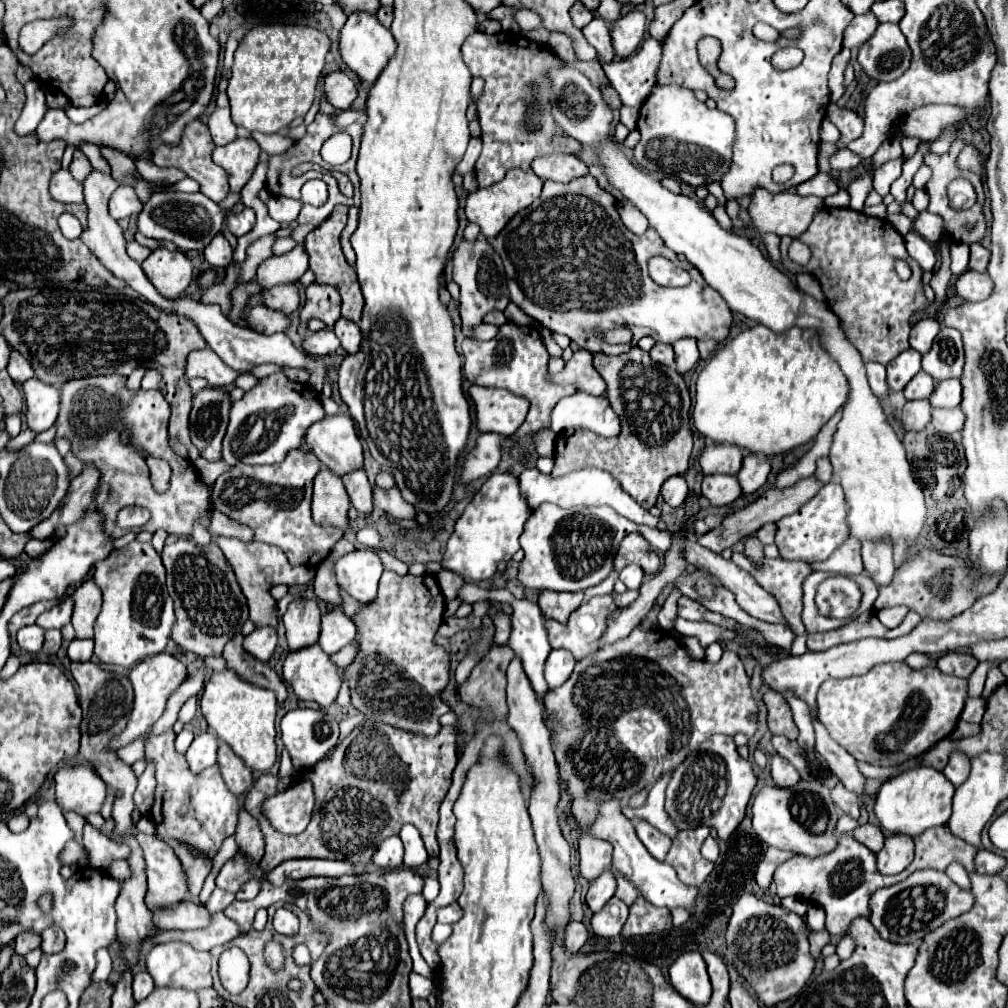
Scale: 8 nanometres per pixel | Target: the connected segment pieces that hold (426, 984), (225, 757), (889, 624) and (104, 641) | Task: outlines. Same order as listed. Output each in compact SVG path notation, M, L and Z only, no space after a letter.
M410 974L410 992L412 996L418 996L418 998L428 998L434 990L434 982L428 980L428 978L422 978L418 974Z
M222 744L218 748L218 766L222 770L222 778L224 778L226 786L236 796L242 796L252 788L252 784L254 784L252 770L248 770L248 766L244 766L244 762L240 762L240 758L234 754L234 750L228 744Z
M896 606L896 608L888 608L888 610L880 610L878 612L878 620L886 626L886 628L896 628L904 616L906 616L908 608L906 606Z
M134 540L96 562L94 580L104 594L102 612L94 624L94 654L98 662L104 666L132 668L144 658L164 652L176 620L160 554L150 544Z

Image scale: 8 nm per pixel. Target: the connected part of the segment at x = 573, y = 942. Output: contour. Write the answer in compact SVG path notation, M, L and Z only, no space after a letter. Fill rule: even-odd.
M570 922L566 928L566 940L564 940L566 948L570 952L578 952L586 944L586 940L588 940L588 930L584 922Z

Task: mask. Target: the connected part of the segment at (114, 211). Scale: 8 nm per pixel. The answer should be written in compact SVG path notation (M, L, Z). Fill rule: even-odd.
M119 187L112 194L108 208L114 220L122 220L122 218L138 216L143 209L143 205L134 189L130 187Z

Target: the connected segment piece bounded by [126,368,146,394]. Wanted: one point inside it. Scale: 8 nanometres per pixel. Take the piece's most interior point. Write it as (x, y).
(133, 383)

